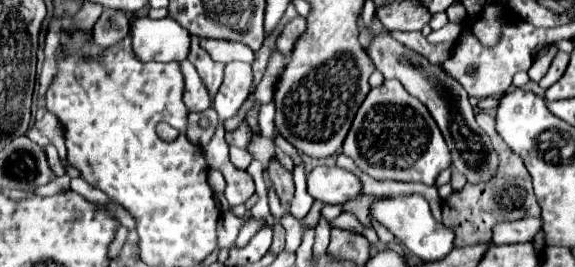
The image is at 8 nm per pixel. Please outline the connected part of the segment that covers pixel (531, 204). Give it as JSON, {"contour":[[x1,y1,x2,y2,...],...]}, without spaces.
{"contour":[[480,111,476,115,476,121,486,131,486,135,490,137,494,151,498,153,500,167,490,181,466,183,460,191,452,191,442,201,444,225,448,225,456,231,456,243,454,243,456,247,464,247,464,245,472,245,472,243,488,243,492,237,494,225,498,225,502,221,540,217,540,207,538,207,534,191,532,191,532,177,528,175,524,161,520,157,512,155,512,151,508,151,508,147,504,147,500,143,500,137,494,131,494,117,492,115]]}

